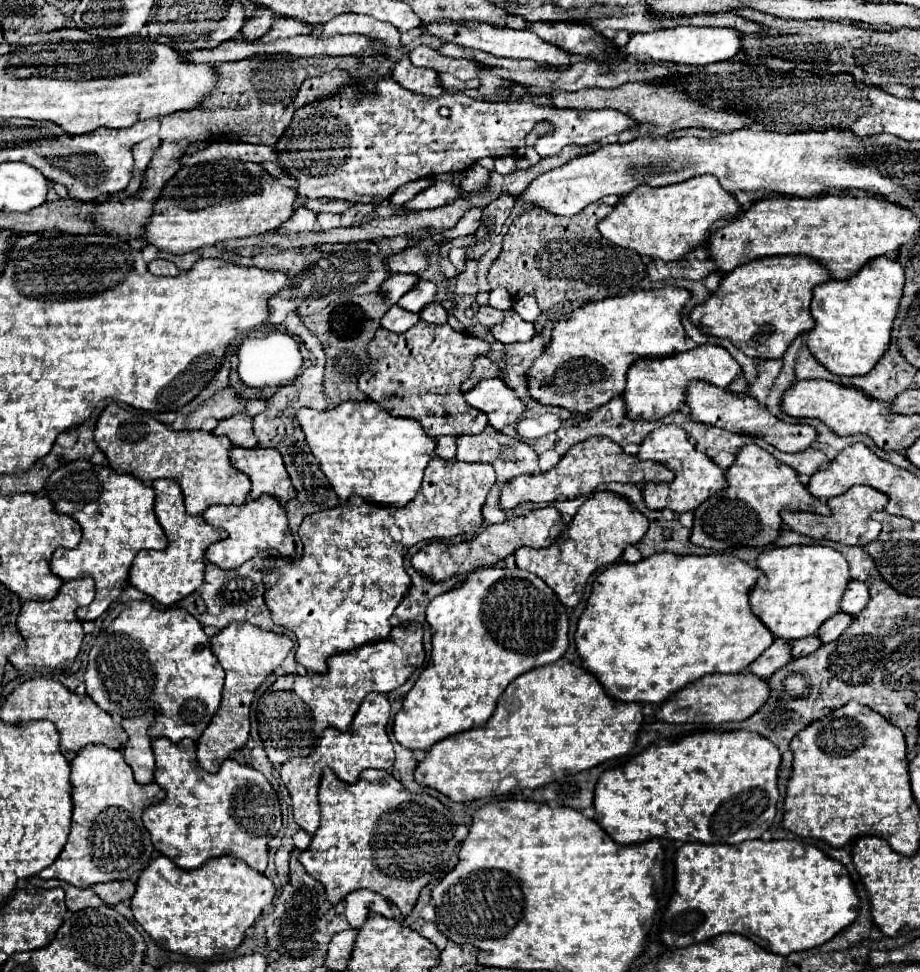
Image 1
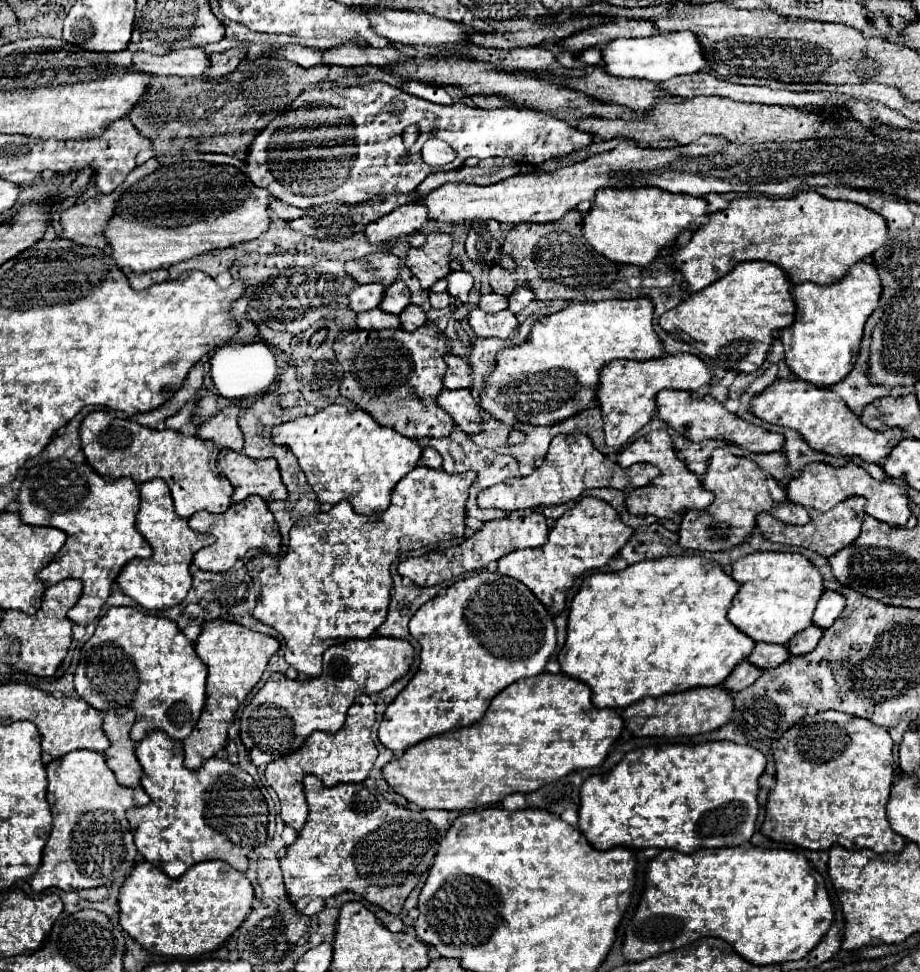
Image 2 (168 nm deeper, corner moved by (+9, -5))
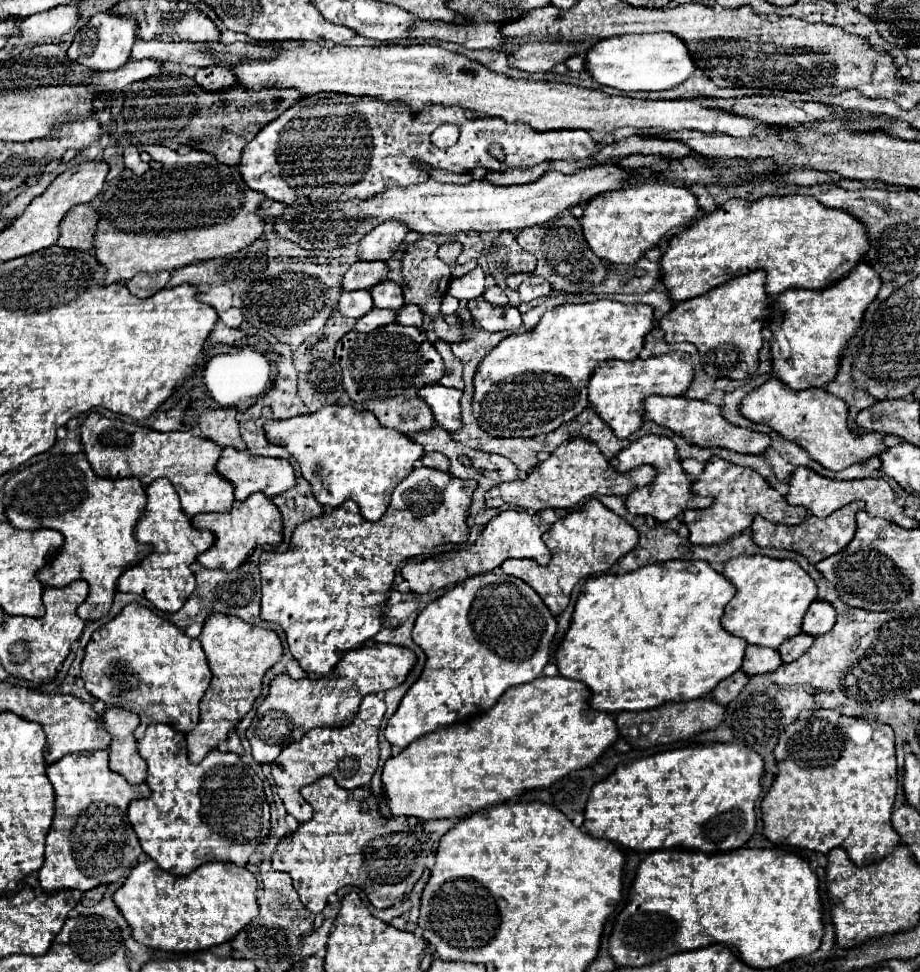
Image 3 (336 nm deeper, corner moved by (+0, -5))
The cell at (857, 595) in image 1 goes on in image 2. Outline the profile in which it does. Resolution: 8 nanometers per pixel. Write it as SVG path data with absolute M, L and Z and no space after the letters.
M826 591L818 601L818 607L814 609L814 625L818 625L820 629L828 629L842 613L844 605L846 605L846 599L840 593Z

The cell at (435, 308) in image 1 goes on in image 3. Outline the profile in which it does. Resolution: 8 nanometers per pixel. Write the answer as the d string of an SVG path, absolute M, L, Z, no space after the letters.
M403 305L403 307L397 311L397 323L421 327L421 325L423 325L423 313L421 313L421 309L415 307L415 305Z

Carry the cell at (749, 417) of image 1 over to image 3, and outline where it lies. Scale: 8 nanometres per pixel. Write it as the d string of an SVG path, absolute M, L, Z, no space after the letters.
M663 395L647 397L645 399L645 417L659 423L661 427L673 429L677 435L683 435L683 439L687 439L687 443L691 443L691 445L725 447L725 449L731 449L737 453L749 453L749 455L761 455L771 445L769 435L729 423L723 417L721 407L717 407L709 401L689 399L685 395L681 395L681 397L663 397Z

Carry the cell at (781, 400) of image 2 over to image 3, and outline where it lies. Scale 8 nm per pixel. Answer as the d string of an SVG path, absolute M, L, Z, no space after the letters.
M771 377L761 387L753 389L741 403L741 413L755 423L765 423L785 439L801 445L811 459L821 463L827 469L839 471L849 465L867 461L869 457L881 455L885 445L885 435L881 433L855 433L849 429L849 411L843 399L835 399L835 395L825 389L803 389L795 391L787 387L781 379Z

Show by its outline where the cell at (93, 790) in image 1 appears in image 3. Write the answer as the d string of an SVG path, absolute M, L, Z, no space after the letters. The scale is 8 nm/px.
M83 751L83 753L69 753L61 757L57 763L47 767L47 777L55 789L55 817L53 827L47 835L45 847L45 863L39 871L39 883L45 891L53 889L77 889L89 891L103 883L119 883L127 879L129 869L139 863L139 855L143 853L139 839L127 819L127 807L139 793L133 785L123 779L123 775L109 769L107 751Z

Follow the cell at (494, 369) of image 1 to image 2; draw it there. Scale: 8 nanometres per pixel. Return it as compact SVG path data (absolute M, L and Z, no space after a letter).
M446 355L448 373L442 379L444 389L468 389L470 387L470 365L456 355Z

